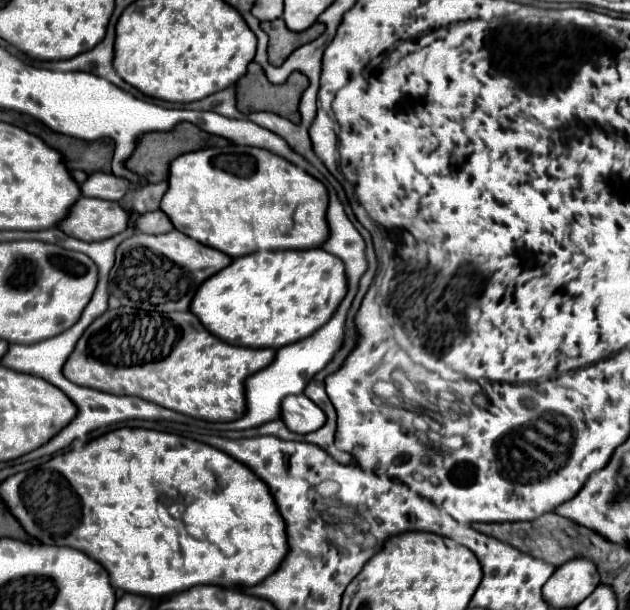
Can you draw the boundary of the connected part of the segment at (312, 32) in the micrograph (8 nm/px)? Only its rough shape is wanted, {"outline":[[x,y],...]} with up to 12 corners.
{"outline":[[283,18],[261,22],[269,36],[269,62],[281,66],[297,46],[315,40],[325,30],[315,22],[293,34]]}

